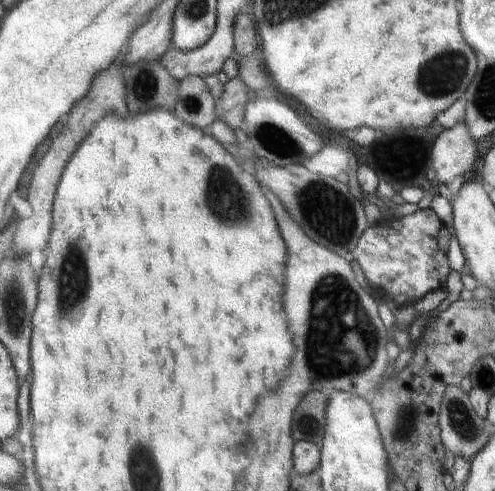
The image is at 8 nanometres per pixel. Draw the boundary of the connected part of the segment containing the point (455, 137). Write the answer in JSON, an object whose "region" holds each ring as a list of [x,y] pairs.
{"region":[[[462,120],[453,128],[445,129],[432,148],[432,162],[436,184],[449,185],[456,176],[466,174],[476,160],[476,148],[470,138],[468,125]]]}

